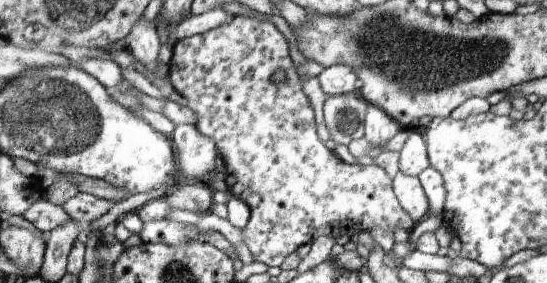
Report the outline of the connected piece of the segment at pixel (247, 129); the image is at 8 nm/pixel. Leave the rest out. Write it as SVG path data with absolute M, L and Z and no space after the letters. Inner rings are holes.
M230 16L226 23L222 23L220 27L206 31L203 34L194 35L192 37L186 37L184 39L178 40L177 42L171 44L173 47L173 54L169 62L169 80L171 81L173 87L180 95L183 95L188 99L188 107L196 111L196 129L214 141L216 145L217 155L222 157L222 161L226 163L226 185L228 185L228 190L230 190L234 196L242 199L248 205L250 210L250 217L246 226L242 229L242 235L244 236L244 242L250 249L252 257L256 261L260 261L268 265L268 267L278 267L284 263L284 259L295 251L300 245L304 243L312 243L316 237L320 235L330 235L330 237L352 237L364 230L380 229L380 231L392 231L394 233L397 227L404 228L407 232L416 226L415 221L408 211L399 202L398 196L394 191L394 181L390 179L385 169L377 164L371 165L346 165L342 163L332 151L328 151L328 147L318 139L316 135L316 123L314 123L314 109L308 101L308 97L304 95L304 91L300 89L300 79L298 79L298 73L296 69L292 67L292 59L290 59L290 53L288 53L288 41L284 43L284 35L268 21L260 21L253 18L247 18L244 16ZM282 69L284 73L288 74L288 81L290 82L290 107L278 107L278 97L280 97L280 91L276 89L276 85L272 83L272 75Z

